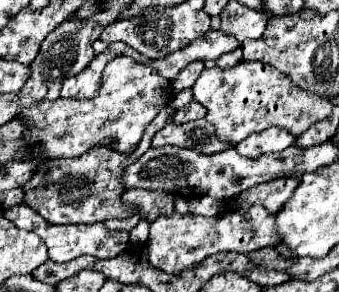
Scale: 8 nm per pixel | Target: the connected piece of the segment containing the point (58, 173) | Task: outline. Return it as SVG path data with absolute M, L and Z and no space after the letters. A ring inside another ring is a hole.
M165 105L161 113L147 125L137 149L133 153L117 153L115 149L109 149L107 145L93 145L89 153L83 153L81 157L73 159L41 159L37 163L37 171L33 177L22 186L23 203L37 211L43 219L55 225L67 225L67 223L99 223L103 219L111 217L129 217L133 215L133 207L121 205L119 197L125 191L121 185L121 171L137 161L149 147L153 135L165 127L169 117L173 115L173 107Z

